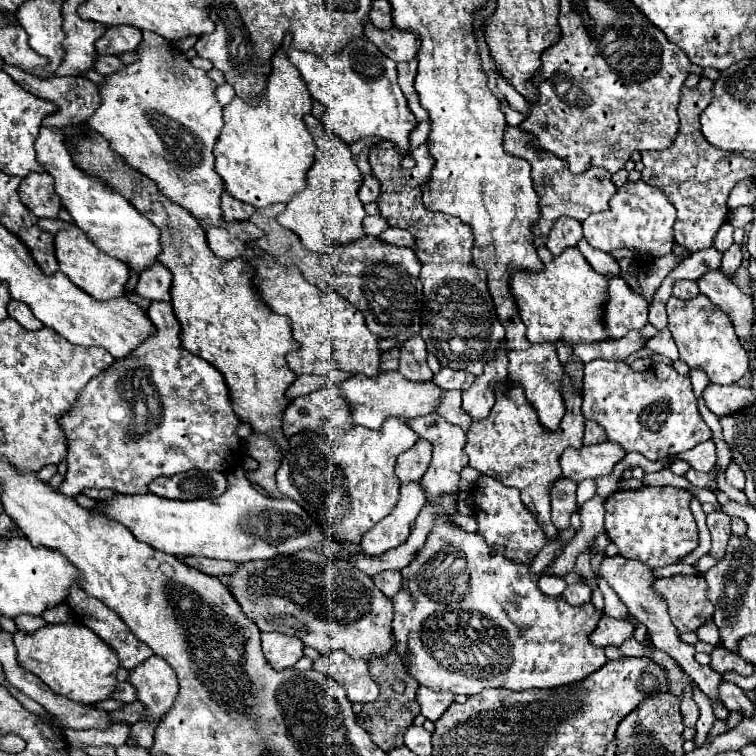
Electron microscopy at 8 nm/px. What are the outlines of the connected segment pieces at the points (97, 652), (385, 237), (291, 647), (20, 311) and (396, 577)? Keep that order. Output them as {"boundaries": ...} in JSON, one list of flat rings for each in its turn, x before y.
{"boundaries":[[[77,622,47,624,35,632,17,630,13,634,13,640,19,666,39,676,39,680,45,682,55,694,83,704,95,704,113,694,117,680,111,674,119,668,117,654,87,626]],[[387,228,387,230,381,232,377,238,379,238,381,242,385,242,385,244,407,246,407,248,413,248,413,244,415,244,413,236,411,236,407,230,401,230,401,228]],[[261,634,261,648,275,670,295,666,295,662,303,656,303,642,287,634]],[[17,300,9,302,9,316,15,318,25,330,37,330,39,326,43,326,39,320,35,320,31,308,27,308,27,304,17,302]],[[379,572,377,576,373,576,373,582,387,598,393,598,401,590,401,574,399,572]]]}

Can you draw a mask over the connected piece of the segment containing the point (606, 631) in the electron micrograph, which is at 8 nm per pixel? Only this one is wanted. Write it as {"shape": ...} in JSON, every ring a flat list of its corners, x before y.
{"shape":[[601,616,589,638,591,638,591,644,605,648,609,644,621,646,621,642,631,634,633,634,633,624,629,620,615,620,609,616]]}

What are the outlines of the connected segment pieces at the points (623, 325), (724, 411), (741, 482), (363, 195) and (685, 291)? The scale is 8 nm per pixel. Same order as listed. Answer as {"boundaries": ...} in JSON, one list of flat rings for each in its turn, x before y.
{"boundaries":[[[609,278,609,302,605,306,605,330,611,338,621,338,647,324,647,300,635,294,623,278]],[[709,384,703,392,703,398,707,408,719,418,723,418,749,408,749,404,755,402,755,392,739,384,729,384,729,386]],[[731,462,729,468,727,468,727,482,731,486,735,486,737,490,745,488,745,474,743,474,743,470,735,462]],[[363,174,363,186,359,190,359,198,363,204,369,204,369,202,375,202,379,198,379,182,375,182,373,176,369,174]],[[681,280,673,286,673,294,675,298,679,300,691,300,695,296,699,296,699,288,697,288,697,282,689,282,689,280]]]}

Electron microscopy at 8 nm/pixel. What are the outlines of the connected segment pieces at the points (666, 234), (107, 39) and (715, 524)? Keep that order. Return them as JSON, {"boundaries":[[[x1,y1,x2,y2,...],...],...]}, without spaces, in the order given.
{"boundaries":[[[625,182,617,194,611,198,611,208,601,214,591,214,583,222,585,240,603,252,613,252,617,248,631,248,639,252,647,252,653,258,661,258,673,252,673,222,675,222,675,206,659,192,659,188,639,182]],[[115,26,107,28,105,36,97,40,97,52,107,56,119,56,125,52,135,52,141,42,141,30,133,26]],[[721,510,707,514,707,526,709,532,713,536,713,548,711,548,711,556,721,560,725,556,725,548,727,548,727,540,731,536,731,518,727,514,723,514]]]}

